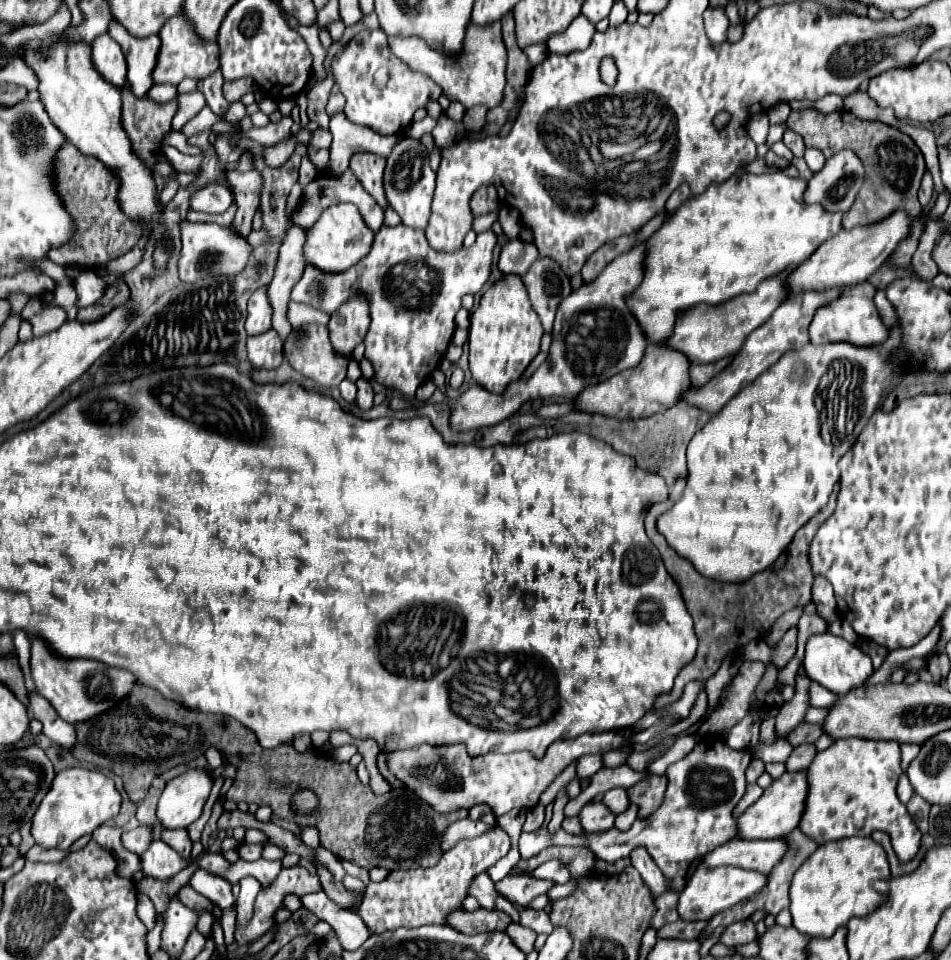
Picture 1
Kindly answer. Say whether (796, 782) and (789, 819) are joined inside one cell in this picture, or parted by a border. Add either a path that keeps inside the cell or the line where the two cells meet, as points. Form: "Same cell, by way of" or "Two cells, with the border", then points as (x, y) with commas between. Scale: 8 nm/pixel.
Same cell, by way of (787, 801)

